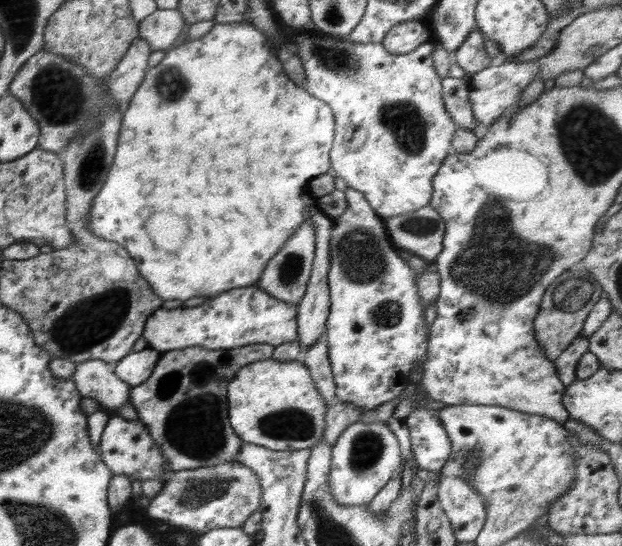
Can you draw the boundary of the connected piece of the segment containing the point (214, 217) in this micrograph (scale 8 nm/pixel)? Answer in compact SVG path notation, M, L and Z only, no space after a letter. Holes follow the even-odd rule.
M216 23L206 36L181 41L176 48L168 50L158 66L147 70L144 80L132 96L122 120L114 166L110 167L108 180L105 180L94 197L87 225L96 236L125 248L137 263L141 277L163 301L186 301L196 296L212 298L232 289L255 285L270 263L270 258L274 258L291 234L305 221L305 196L310 191L310 182L328 172L331 167L329 154L335 134L335 118L330 106L314 98L305 87L290 82L283 68L280 60L273 54L269 39L262 32L247 24ZM166 228L174 230L174 240L170 238Z

